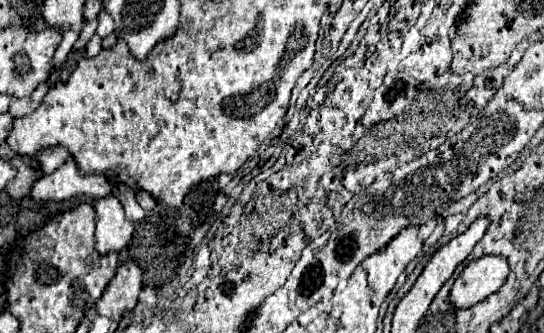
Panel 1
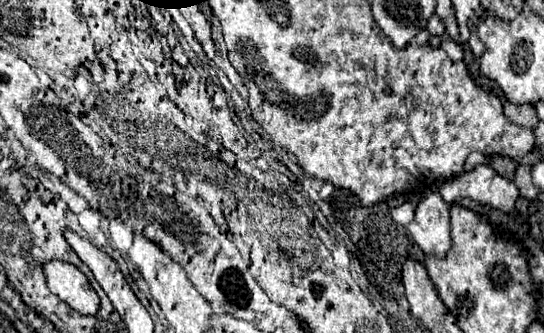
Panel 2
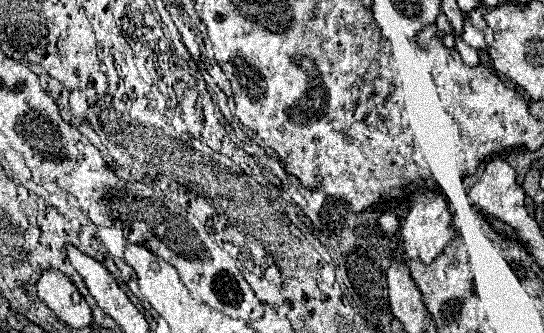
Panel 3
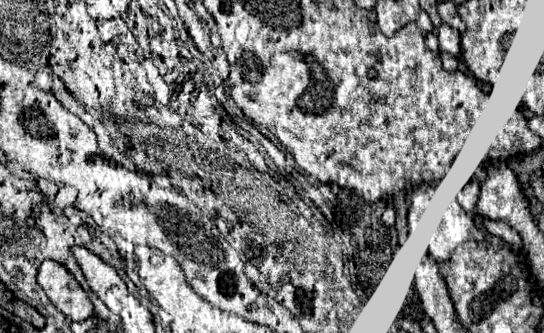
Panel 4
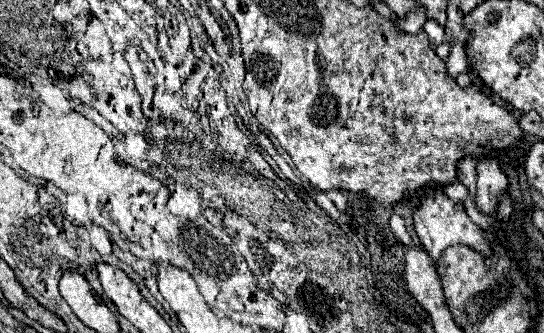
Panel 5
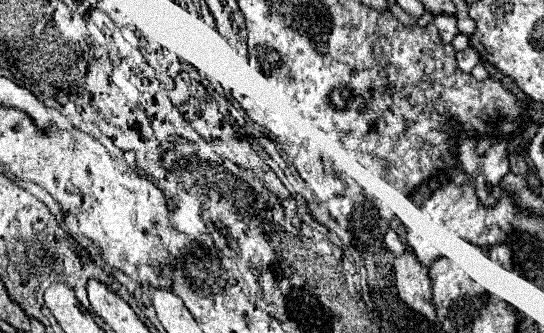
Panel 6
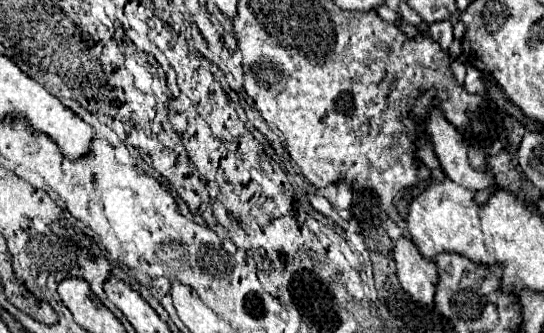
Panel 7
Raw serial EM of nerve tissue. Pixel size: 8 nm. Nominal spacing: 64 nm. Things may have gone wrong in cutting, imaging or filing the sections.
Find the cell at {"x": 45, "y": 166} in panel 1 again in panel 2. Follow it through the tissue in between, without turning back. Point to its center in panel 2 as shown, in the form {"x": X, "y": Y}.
{"x": 475, "y": 159}

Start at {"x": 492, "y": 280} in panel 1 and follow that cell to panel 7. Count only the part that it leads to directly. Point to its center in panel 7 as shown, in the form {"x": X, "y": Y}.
{"x": 90, "y": 314}

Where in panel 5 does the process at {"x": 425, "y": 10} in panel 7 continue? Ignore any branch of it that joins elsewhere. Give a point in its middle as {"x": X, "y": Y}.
{"x": 436, "y": 5}

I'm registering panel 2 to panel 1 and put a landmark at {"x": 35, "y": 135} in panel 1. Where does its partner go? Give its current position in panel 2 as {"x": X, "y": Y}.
{"x": 504, "y": 137}

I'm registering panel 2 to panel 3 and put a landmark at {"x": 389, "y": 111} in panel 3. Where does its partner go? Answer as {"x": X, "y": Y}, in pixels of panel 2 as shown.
{"x": 400, "y": 110}

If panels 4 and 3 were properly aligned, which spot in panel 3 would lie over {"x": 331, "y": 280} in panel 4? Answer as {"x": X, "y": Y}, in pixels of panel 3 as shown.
{"x": 329, "y": 291}

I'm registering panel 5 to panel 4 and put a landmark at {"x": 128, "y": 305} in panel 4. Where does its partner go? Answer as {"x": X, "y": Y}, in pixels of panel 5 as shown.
{"x": 146, "y": 314}

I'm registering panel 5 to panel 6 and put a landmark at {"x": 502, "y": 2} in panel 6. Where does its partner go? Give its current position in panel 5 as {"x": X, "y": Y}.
{"x": 491, "y": 11}

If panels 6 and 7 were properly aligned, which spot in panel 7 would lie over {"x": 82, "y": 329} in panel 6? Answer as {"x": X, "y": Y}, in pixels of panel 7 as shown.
{"x": 95, "y": 317}

